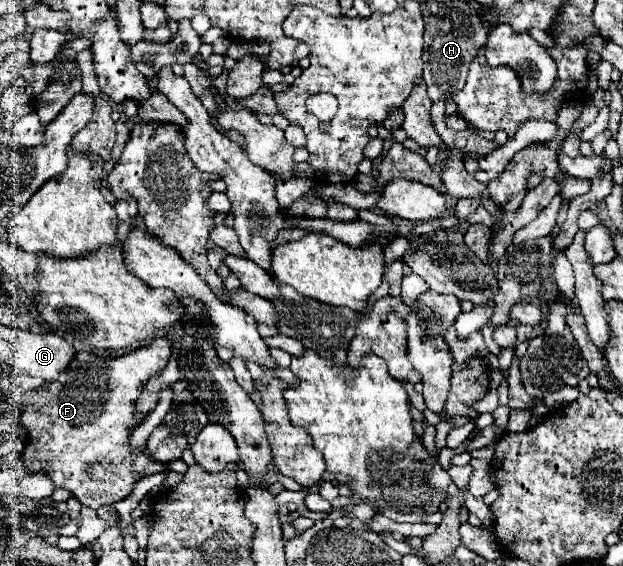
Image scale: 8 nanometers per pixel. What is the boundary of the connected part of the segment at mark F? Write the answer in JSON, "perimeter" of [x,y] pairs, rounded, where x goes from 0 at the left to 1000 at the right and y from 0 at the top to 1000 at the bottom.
{"perimeter":[[[260,595],[234,613],[225,613],[193,631],[122,620],[119,634],[109,641],[106,655],[93,663],[90,673],[71,677],[55,691],[39,694],[32,708],[32,723],[35,723],[35,751],[45,761],[45,779],[39,790],[42,825],[48,825],[48,832],[80,832],[80,825],[87,825],[87,836],[80,836],[83,853],[90,860],[109,864],[119,878],[128,882],[135,896],[148,896],[148,899],[202,882],[212,871],[212,860],[222,846],[234,839],[260,836],[266,822],[247,814],[234,786],[215,797],[209,790],[209,769],[225,747],[231,747],[231,737],[222,733],[218,726],[218,708],[231,680],[266,652],[276,631],[276,617],[279,617],[276,602],[270,595]]]}

